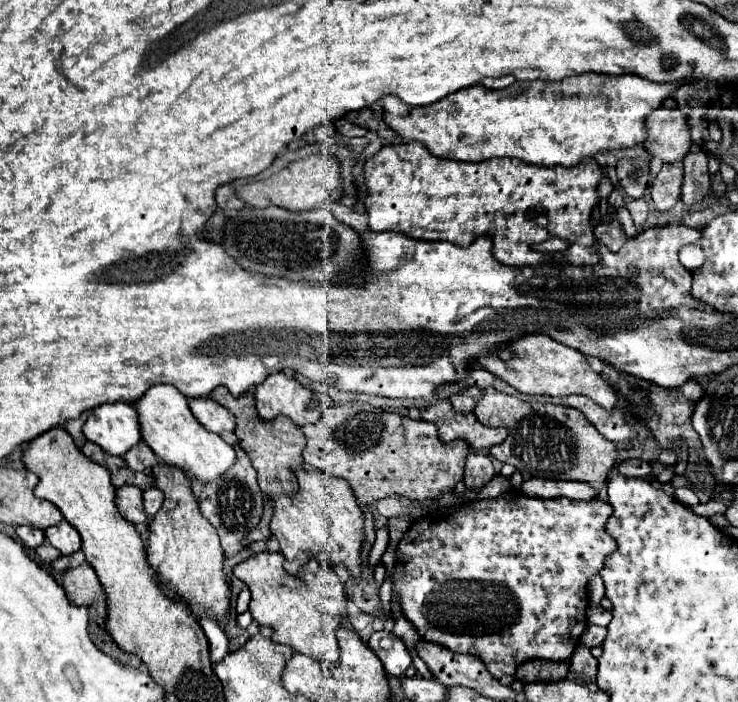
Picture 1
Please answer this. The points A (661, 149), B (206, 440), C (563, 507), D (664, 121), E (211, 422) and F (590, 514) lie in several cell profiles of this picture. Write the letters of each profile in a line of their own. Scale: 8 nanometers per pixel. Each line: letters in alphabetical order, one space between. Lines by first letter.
A D
B
C F
E

